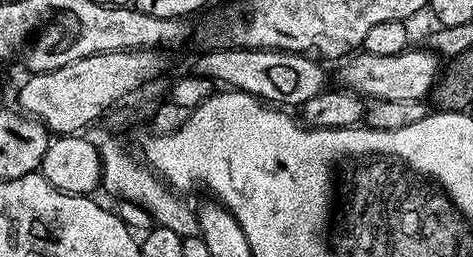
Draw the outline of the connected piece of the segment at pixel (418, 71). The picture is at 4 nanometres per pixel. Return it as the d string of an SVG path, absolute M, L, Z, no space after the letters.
M408 47L401 54L374 56L368 52L350 57L351 65L343 72L342 83L364 98L376 100L421 100L430 93L439 79L441 60L426 47Z

